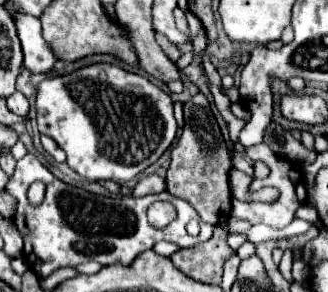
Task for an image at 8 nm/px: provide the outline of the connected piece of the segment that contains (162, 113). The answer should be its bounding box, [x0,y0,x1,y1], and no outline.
[36,63,178,183]

